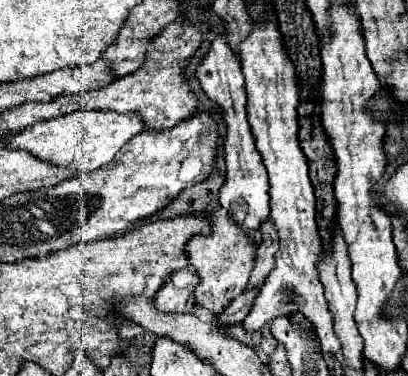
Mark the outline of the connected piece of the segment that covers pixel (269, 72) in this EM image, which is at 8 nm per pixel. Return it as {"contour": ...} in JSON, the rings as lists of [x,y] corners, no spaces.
{"contour":[[[275,18],[265,20],[263,24],[253,24],[251,36],[239,44],[245,88],[247,88],[247,114],[249,124],[255,136],[257,150],[263,158],[263,164],[269,174],[269,196],[271,196],[271,218],[279,230],[279,252],[275,254],[275,268],[267,276],[251,312],[243,320],[245,330],[259,330],[265,324],[271,324],[277,316],[287,316],[301,312],[309,322],[313,322],[315,332],[323,344],[323,352],[339,356],[339,342],[333,338],[333,318],[327,308],[323,294],[323,284],[319,280],[319,252],[321,238],[317,232],[317,214],[315,214],[315,194],[309,180],[309,166],[305,154],[297,140],[299,120],[297,104],[299,90],[293,70],[293,62],[287,56],[287,50],[281,40],[281,32]]]}

